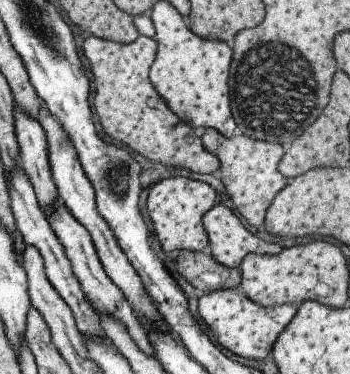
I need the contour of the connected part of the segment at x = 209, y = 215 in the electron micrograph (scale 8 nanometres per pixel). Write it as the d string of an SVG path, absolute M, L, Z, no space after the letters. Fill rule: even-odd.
M215 204L202 217L202 226L208 237L210 256L222 266L237 268L249 254L277 255L282 248L254 237L229 209Z

